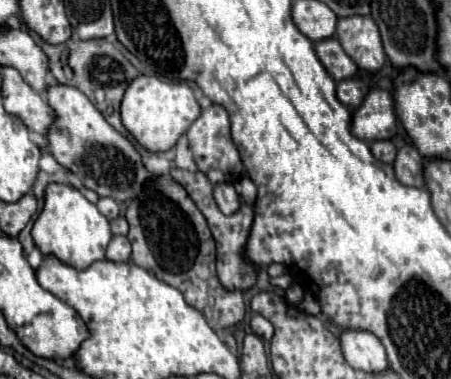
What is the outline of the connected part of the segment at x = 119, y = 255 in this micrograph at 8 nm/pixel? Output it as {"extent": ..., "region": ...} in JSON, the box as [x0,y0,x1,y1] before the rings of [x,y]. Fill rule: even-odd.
{"extent":[105,235,131,263],"region":[[[125,235],[111,237],[111,241],[107,245],[107,251],[105,251],[105,257],[109,261],[117,261],[117,263],[129,261],[129,257],[131,257],[131,243],[129,243],[129,239]]]}

